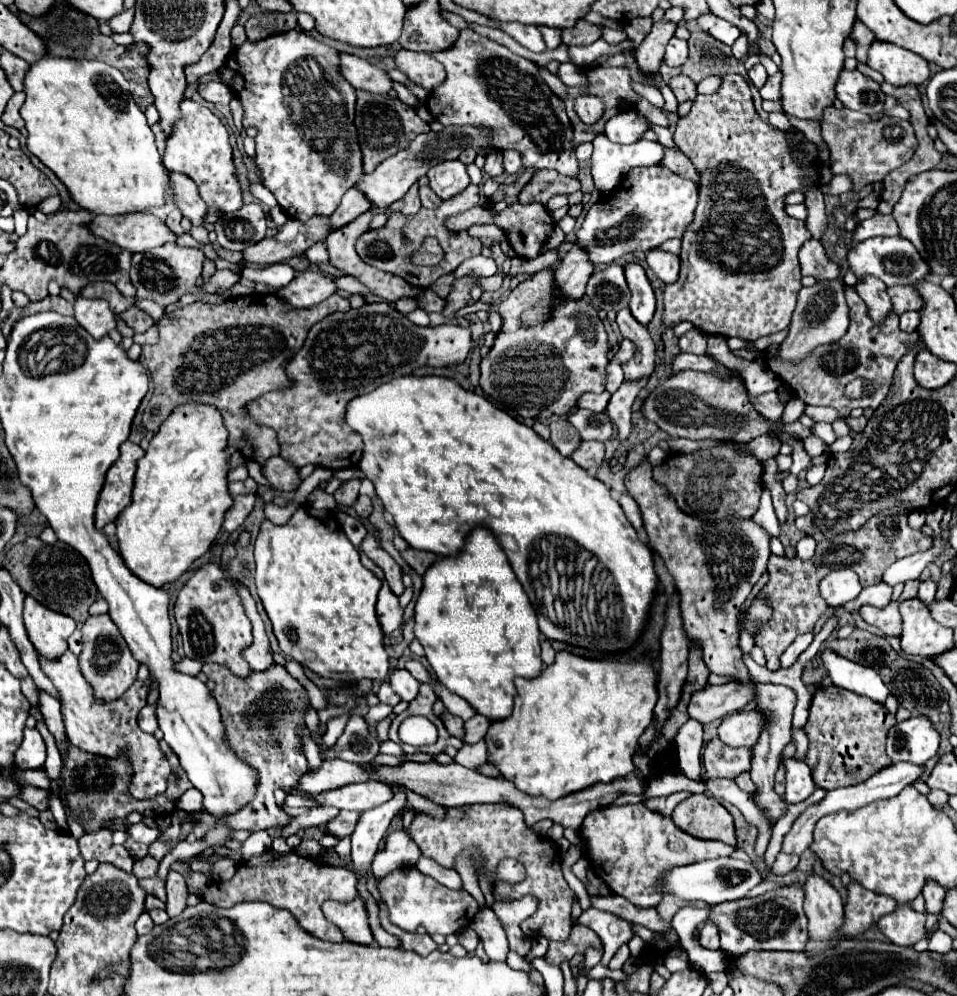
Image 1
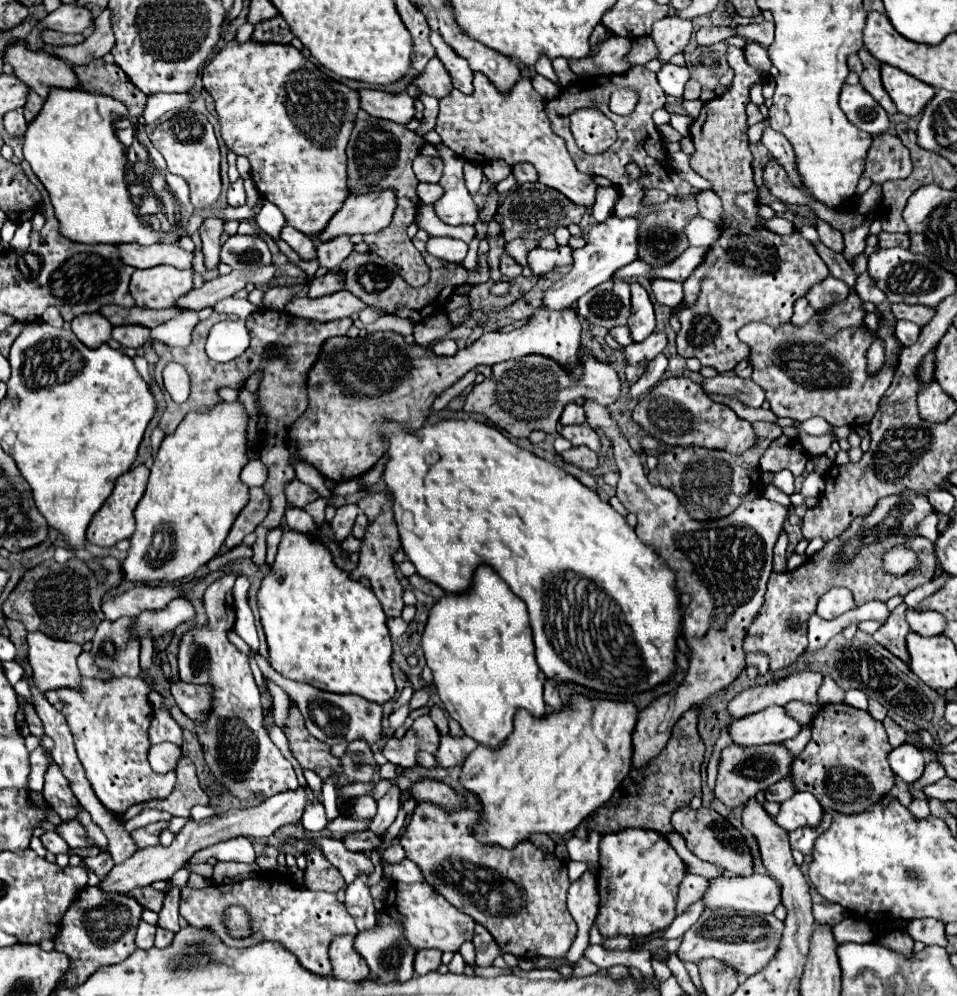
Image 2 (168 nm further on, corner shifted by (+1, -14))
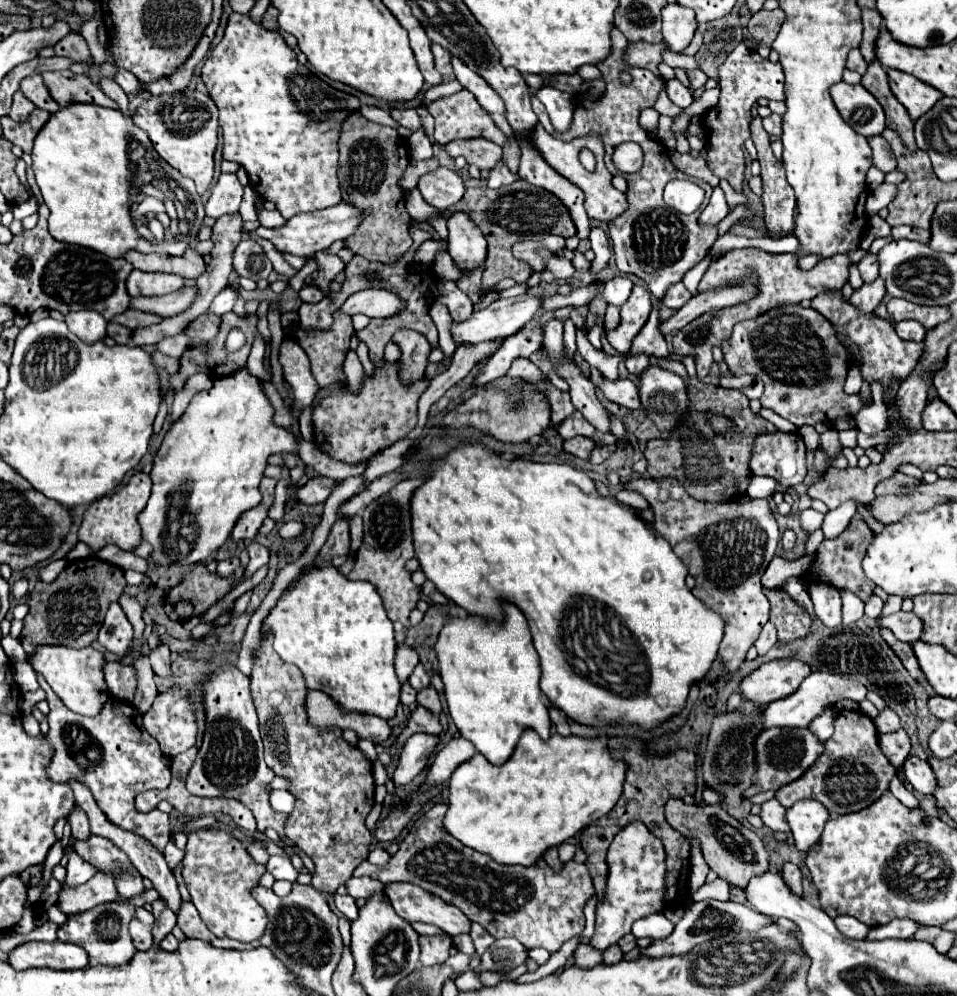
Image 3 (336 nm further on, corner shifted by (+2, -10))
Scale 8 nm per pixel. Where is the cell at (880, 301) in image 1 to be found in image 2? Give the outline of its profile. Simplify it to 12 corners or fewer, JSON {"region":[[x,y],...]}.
{"region":[[868,272],[856,278],[856,294],[878,306],[886,300]]}

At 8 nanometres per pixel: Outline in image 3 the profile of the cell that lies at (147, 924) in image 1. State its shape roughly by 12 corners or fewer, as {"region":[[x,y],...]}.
{"region":[[137,908],[129,924],[133,946],[149,950],[153,944],[153,914]]}

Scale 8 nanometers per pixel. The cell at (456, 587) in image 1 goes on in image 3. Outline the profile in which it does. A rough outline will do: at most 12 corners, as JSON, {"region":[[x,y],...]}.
{"region":[[525,616],[449,620],[449,714],[491,764],[551,736]]}

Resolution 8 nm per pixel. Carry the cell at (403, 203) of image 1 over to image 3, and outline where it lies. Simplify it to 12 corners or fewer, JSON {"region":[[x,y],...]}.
{"region":[[347,116],[343,200],[363,212],[345,240],[391,264],[411,246],[407,144],[395,128]]}

